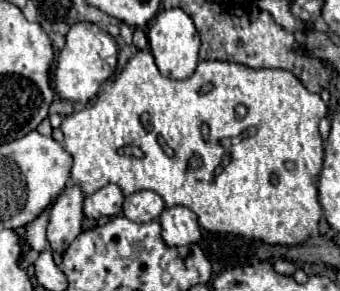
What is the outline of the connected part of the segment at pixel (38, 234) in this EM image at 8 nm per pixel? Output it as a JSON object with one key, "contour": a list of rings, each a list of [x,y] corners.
{"contour":[[[44,212],[44,216],[40,216],[40,220],[34,220],[32,224],[28,224],[26,242],[38,252],[46,252],[50,246],[46,240],[46,224],[48,224],[48,212]]]}

